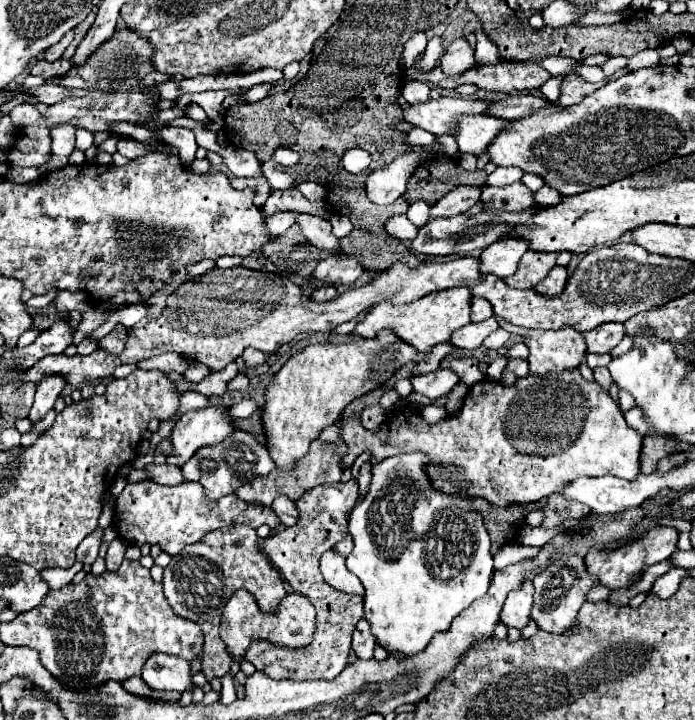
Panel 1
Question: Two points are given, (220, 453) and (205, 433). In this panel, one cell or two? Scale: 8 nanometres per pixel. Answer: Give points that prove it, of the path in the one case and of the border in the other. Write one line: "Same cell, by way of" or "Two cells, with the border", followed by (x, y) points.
Two cells, with the border (182, 467), (197, 450), (205, 446), (220, 444), (236, 429)

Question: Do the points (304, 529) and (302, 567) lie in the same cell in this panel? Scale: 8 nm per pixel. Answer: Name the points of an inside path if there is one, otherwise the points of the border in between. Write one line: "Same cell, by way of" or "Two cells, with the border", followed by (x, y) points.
Same cell, by way of (302, 536), (306, 557)

